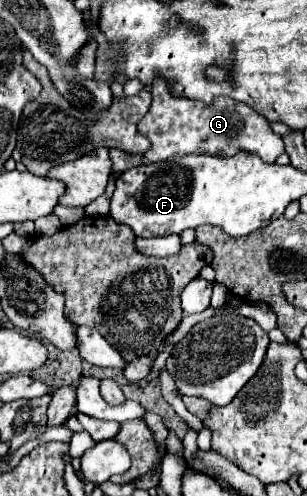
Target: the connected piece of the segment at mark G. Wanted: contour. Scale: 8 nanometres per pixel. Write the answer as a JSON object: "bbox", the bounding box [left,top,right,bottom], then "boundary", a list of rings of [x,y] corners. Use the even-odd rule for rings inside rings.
{"bbox":[139,78,285,164],"boundary":[[[161,78],[153,82],[151,94],[153,94],[151,108],[139,122],[139,132],[151,140],[151,148],[145,152],[143,164],[155,164],[171,156],[185,154],[211,154],[229,158],[237,152],[257,154],[265,164],[273,164],[285,152],[283,138],[271,130],[265,118],[261,120],[259,114],[243,102],[231,98],[213,98],[209,104],[205,104],[199,100],[175,98],[169,94],[167,82]],[[185,116],[189,118],[185,120]]]}

